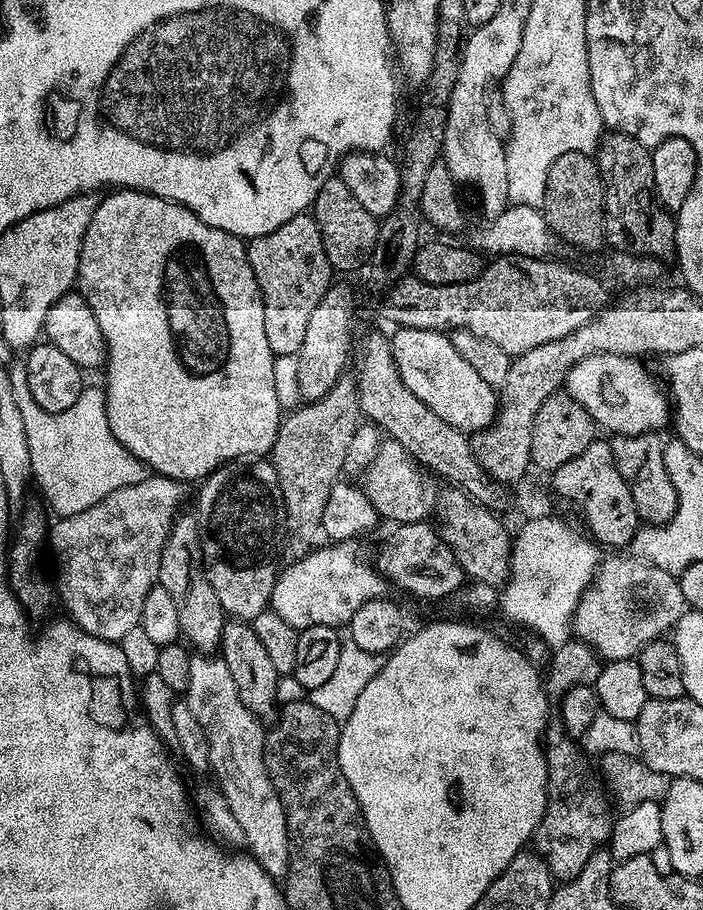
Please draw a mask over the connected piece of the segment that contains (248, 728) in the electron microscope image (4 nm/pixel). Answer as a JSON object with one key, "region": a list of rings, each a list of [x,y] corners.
{"region":[[[212,654],[193,655],[186,703],[190,706],[190,714],[194,714],[202,730],[206,730],[208,767],[220,783],[218,791],[230,806],[230,814],[234,814],[238,826],[242,826],[247,851],[268,876],[287,876],[288,827],[284,807],[274,790],[274,782],[270,782],[264,761],[266,728],[260,725],[263,723],[257,716],[246,710],[242,698],[238,698],[238,686],[234,686],[234,678],[230,670],[226,670],[224,660]]]}

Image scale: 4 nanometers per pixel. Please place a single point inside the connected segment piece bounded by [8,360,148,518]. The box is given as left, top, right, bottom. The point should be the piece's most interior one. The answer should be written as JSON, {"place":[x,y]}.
{"place":[76,460]}

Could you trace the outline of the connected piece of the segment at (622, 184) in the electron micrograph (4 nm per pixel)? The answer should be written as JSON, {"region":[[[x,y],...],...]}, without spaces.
{"region":[[[609,131],[598,149],[604,173],[604,234],[616,252],[653,258],[671,257],[676,251],[676,221],[673,213],[660,207],[654,195],[654,162],[646,147],[621,132]]]}

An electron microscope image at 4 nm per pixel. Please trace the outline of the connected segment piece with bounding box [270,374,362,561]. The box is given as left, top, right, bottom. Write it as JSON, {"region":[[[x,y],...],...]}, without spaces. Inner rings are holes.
{"region":[[[345,374],[340,376],[324,398],[297,407],[281,421],[270,459],[278,474],[278,484],[286,506],[284,554],[287,559],[301,560],[317,545],[330,490],[339,483],[342,470],[345,471],[350,441],[361,420],[355,377]]]}

